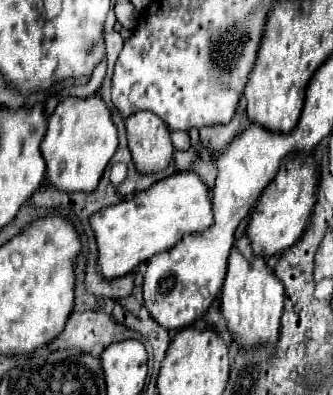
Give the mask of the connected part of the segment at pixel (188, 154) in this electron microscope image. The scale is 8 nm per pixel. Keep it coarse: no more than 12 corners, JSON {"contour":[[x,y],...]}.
{"contour":[[196,148],[174,154],[178,170],[188,170],[196,158]]}

